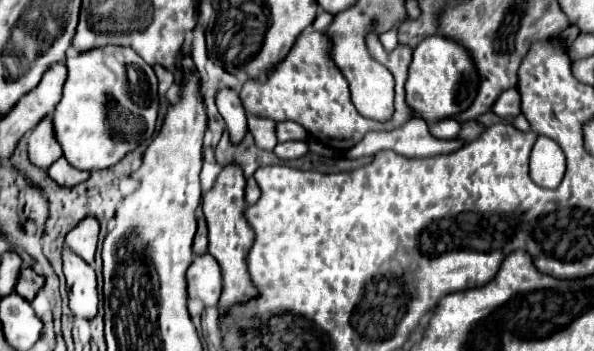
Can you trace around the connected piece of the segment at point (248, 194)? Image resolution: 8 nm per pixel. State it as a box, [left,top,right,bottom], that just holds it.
[245,176,261,205]

